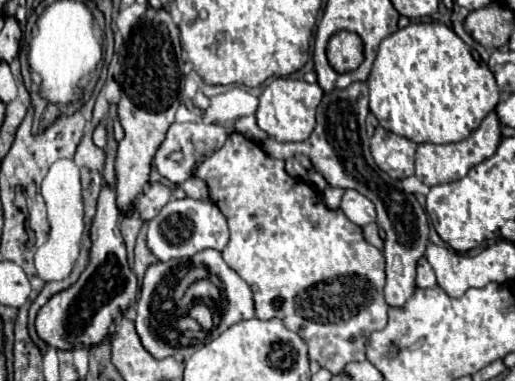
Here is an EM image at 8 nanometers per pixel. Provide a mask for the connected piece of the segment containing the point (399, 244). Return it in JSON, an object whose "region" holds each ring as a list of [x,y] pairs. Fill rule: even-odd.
{"region":[[[355,82],[345,90],[335,88],[331,94],[323,96],[317,108],[317,126],[313,134],[301,144],[283,144],[267,138],[261,142],[261,148],[277,160],[291,158],[293,154],[305,154],[313,168],[323,174],[329,186],[333,188],[353,188],[367,196],[377,210],[377,224],[385,230],[385,300],[389,306],[401,306],[415,290],[415,266],[417,260],[425,254],[425,246],[429,242],[429,220],[425,210],[419,206],[413,194],[407,194],[397,180],[397,184],[373,162],[369,152],[369,138],[365,134],[365,118],[369,114],[369,98],[367,98],[367,84]],[[397,260],[401,260],[403,270],[397,272]]]}

